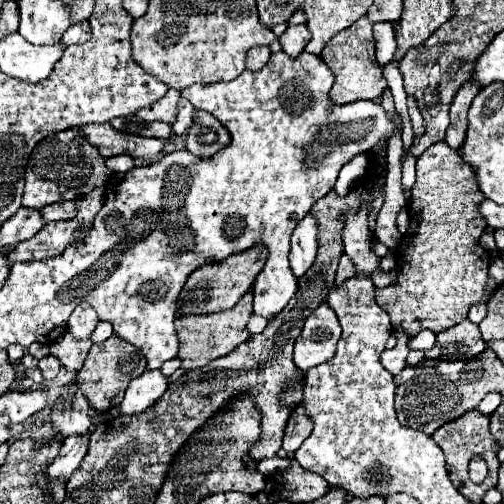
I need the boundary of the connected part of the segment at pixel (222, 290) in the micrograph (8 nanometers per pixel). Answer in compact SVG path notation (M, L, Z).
M262 245L252 247L250 251L242 251L236 253L232 257L228 257L226 261L220 263L208 263L198 267L186 281L180 297L178 297L178 313L180 315L208 315L208 313L218 313L218 311L226 311L232 305L236 305L240 301L240 297L252 287L254 283L254 275L260 273L260 267L264 267L264 259L266 253Z

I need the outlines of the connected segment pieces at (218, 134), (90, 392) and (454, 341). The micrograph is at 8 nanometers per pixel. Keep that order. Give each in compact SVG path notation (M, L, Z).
M194 111L194 123L186 135L186 149L198 157L212 157L230 143L228 131L206 111Z
M112 333L104 343L90 347L90 353L82 369L76 373L76 387L84 391L90 407L96 413L106 413L108 409L116 407L122 401L128 383L136 379L138 375L142 375L144 369L146 369L146 359L142 351L130 345L128 341L120 339L116 333Z
M464 319L450 329L436 335L432 349L424 351L428 359L446 359L446 361L464 361L476 357L486 349L486 343L480 335L478 325Z

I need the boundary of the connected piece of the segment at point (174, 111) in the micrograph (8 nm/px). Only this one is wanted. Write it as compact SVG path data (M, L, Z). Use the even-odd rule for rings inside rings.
M168 89L162 99L152 103L150 107L140 109L136 115L144 121L164 121L164 123L174 123L178 115L178 101L180 101L180 91L178 89Z

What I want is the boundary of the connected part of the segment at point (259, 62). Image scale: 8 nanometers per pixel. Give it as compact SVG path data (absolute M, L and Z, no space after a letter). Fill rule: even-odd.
M264 45L262 47L252 47L246 55L246 69L258 71L268 63L268 59L270 59L270 49L268 47L264 47Z

